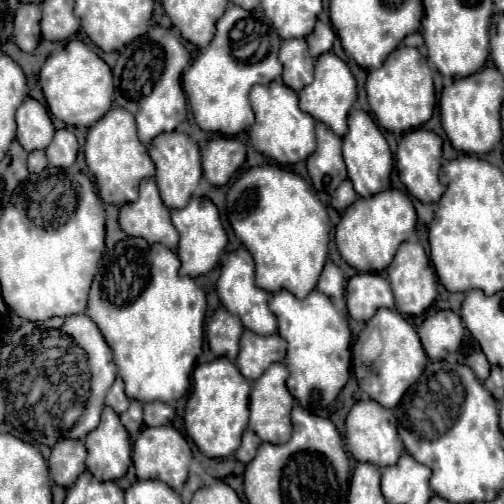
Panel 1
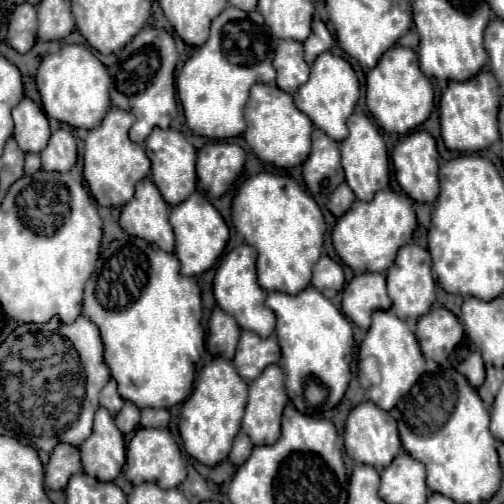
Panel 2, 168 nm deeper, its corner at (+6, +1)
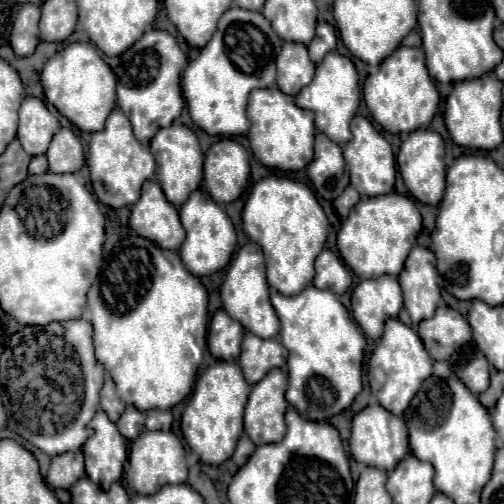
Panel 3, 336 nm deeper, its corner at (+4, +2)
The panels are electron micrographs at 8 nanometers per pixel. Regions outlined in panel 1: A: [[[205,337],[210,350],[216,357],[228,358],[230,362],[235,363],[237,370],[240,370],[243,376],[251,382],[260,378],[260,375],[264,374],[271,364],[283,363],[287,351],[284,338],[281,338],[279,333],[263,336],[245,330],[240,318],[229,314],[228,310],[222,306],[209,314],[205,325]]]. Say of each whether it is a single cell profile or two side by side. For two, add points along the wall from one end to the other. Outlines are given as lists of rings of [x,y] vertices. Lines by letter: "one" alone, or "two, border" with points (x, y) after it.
A: two, border (245, 330), (240, 335), (235, 362)

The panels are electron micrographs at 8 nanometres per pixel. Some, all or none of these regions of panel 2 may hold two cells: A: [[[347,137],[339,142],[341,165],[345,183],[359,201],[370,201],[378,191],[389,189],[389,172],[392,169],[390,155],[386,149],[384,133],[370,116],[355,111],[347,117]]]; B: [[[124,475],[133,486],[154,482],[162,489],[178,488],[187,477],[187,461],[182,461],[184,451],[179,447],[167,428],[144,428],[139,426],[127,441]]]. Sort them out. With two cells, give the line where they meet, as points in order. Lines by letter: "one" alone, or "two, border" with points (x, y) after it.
A: one
B: one

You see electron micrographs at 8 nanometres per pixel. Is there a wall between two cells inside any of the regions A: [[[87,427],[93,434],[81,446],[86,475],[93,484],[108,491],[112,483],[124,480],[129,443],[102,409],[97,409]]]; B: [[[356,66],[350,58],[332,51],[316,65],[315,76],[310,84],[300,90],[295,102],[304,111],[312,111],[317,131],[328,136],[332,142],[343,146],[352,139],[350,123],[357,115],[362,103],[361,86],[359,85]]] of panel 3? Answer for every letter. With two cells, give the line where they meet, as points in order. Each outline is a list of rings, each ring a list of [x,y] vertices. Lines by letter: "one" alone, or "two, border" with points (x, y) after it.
A: one
B: one

